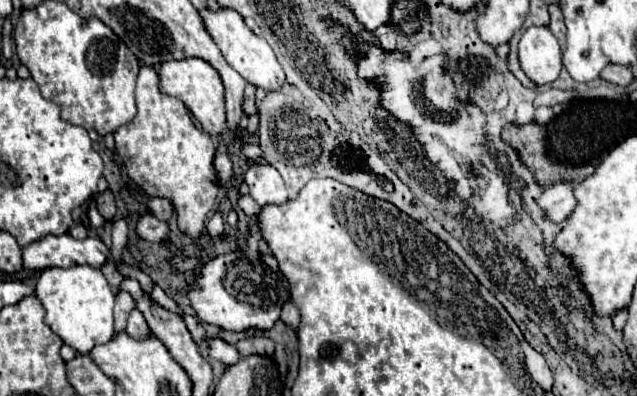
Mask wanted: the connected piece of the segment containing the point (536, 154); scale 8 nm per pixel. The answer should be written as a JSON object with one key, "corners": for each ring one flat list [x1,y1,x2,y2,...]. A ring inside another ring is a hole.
{"corners":[[530,121,526,125,506,125,502,129,502,139,510,143,522,157,522,161,532,169,540,185,556,183,558,179,570,179,580,183,592,173,592,167,588,165,562,165,556,161,550,161,546,155,546,143,544,143,546,131,536,121]]}

